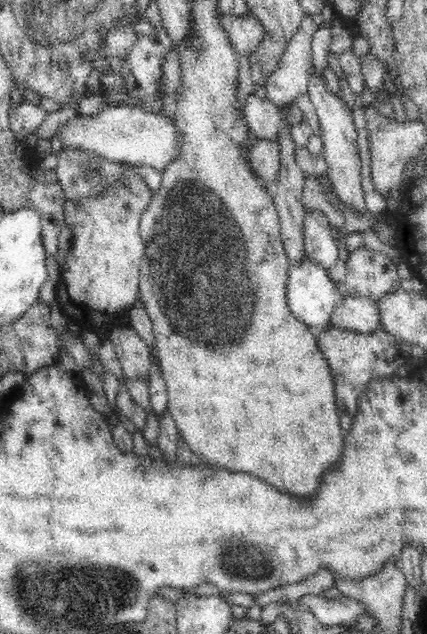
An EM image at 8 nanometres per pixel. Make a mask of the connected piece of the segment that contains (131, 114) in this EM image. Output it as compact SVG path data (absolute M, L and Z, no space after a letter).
M119 104L115 106L105 105L96 114L77 114L67 123L59 124L57 129L59 139L63 144L63 150L76 152L91 152L103 157L117 166L131 165L153 167L159 171L165 169L169 161L178 157L179 140L177 140L177 128L169 118L151 115L138 107Z

